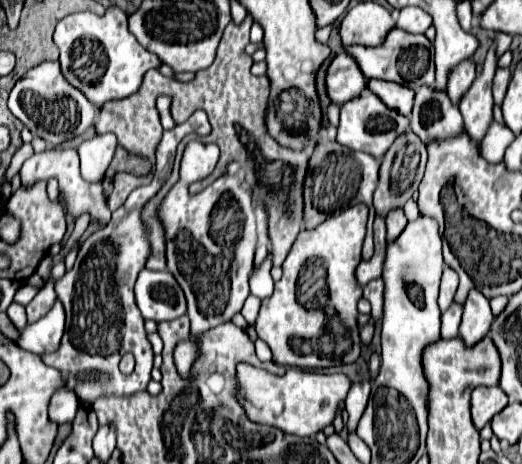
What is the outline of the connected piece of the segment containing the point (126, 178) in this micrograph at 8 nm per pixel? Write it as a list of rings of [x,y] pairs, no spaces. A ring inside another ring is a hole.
[[[119,172],[119,174],[115,174],[115,188],[113,188],[111,196],[109,196],[111,210],[115,210],[113,206],[121,206],[127,200],[127,196],[129,196],[131,190],[135,190],[141,184],[151,182],[152,178],[153,173],[147,176],[137,176],[137,174],[131,174],[131,172]]]

